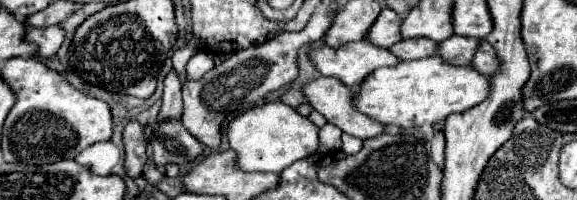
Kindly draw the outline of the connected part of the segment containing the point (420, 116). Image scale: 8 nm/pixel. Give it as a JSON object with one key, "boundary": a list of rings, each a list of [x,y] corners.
{"boundary":[[[437,55],[401,61],[393,67],[379,67],[369,73],[353,93],[353,105],[367,117],[381,125],[397,125],[401,129],[421,127],[423,123],[437,123],[451,113],[461,113],[487,97],[487,77],[473,67],[453,67],[439,61]]]}

